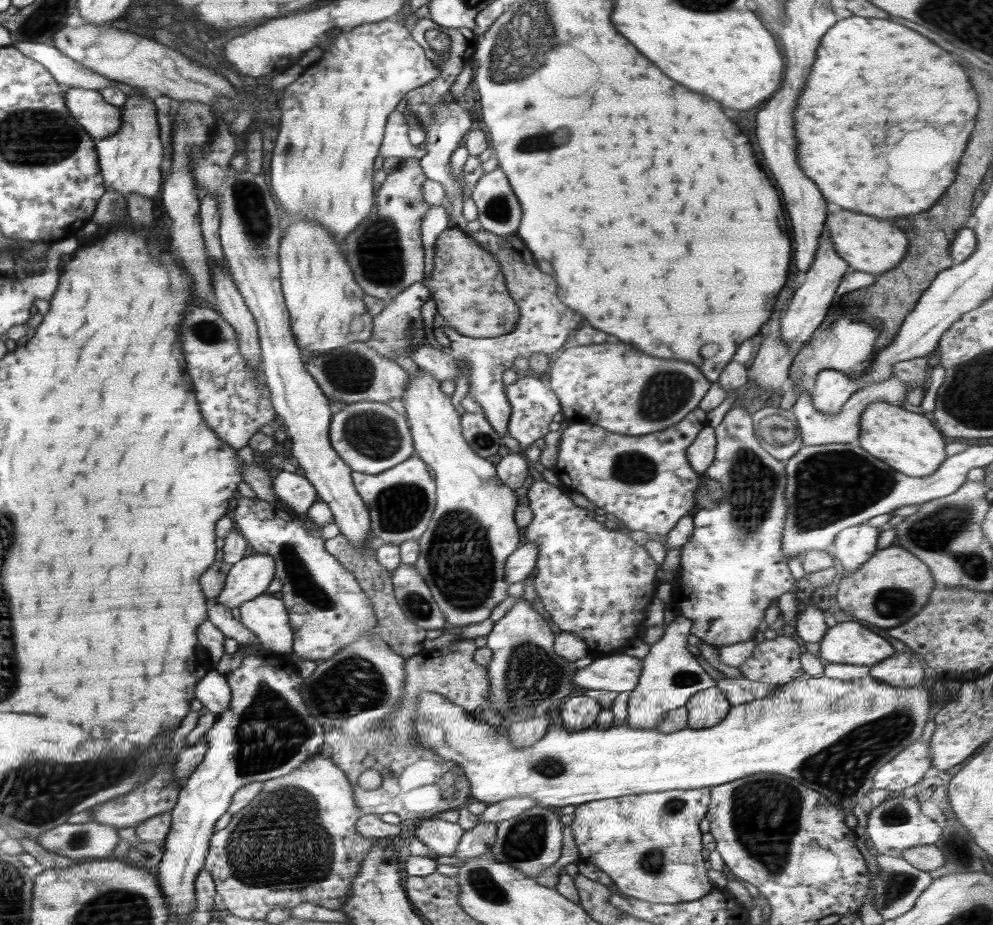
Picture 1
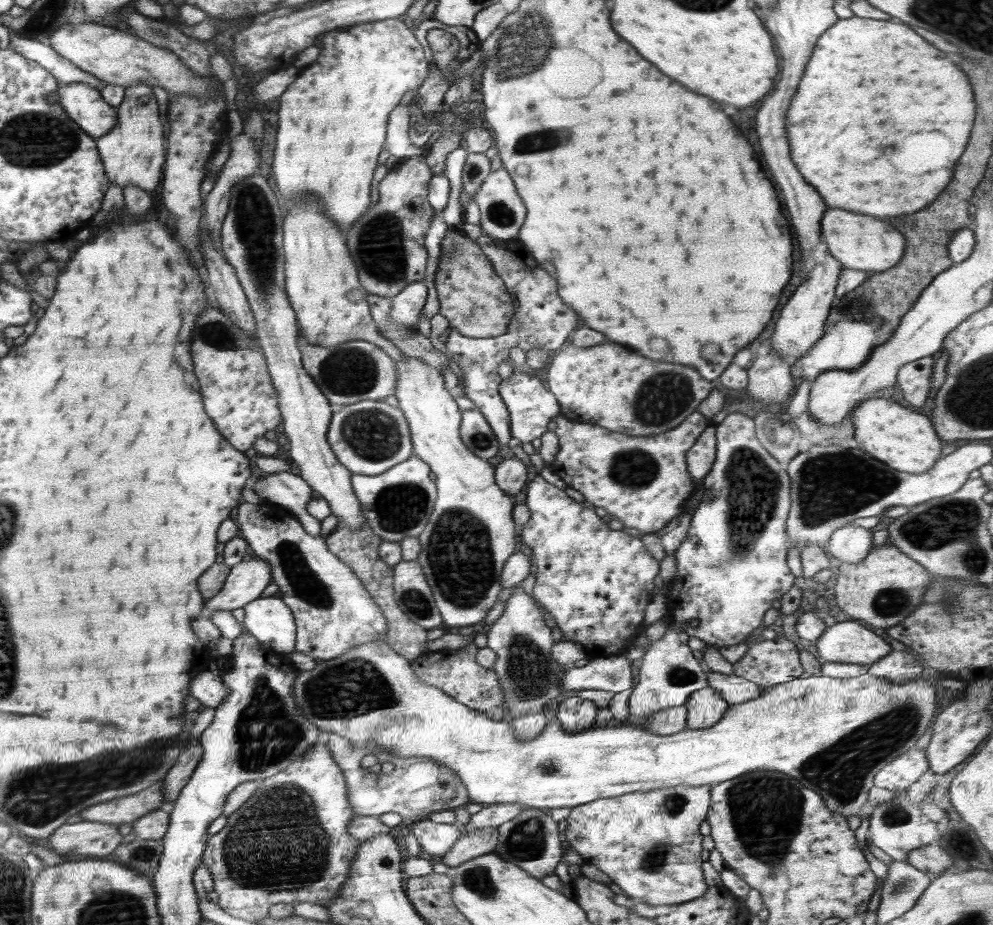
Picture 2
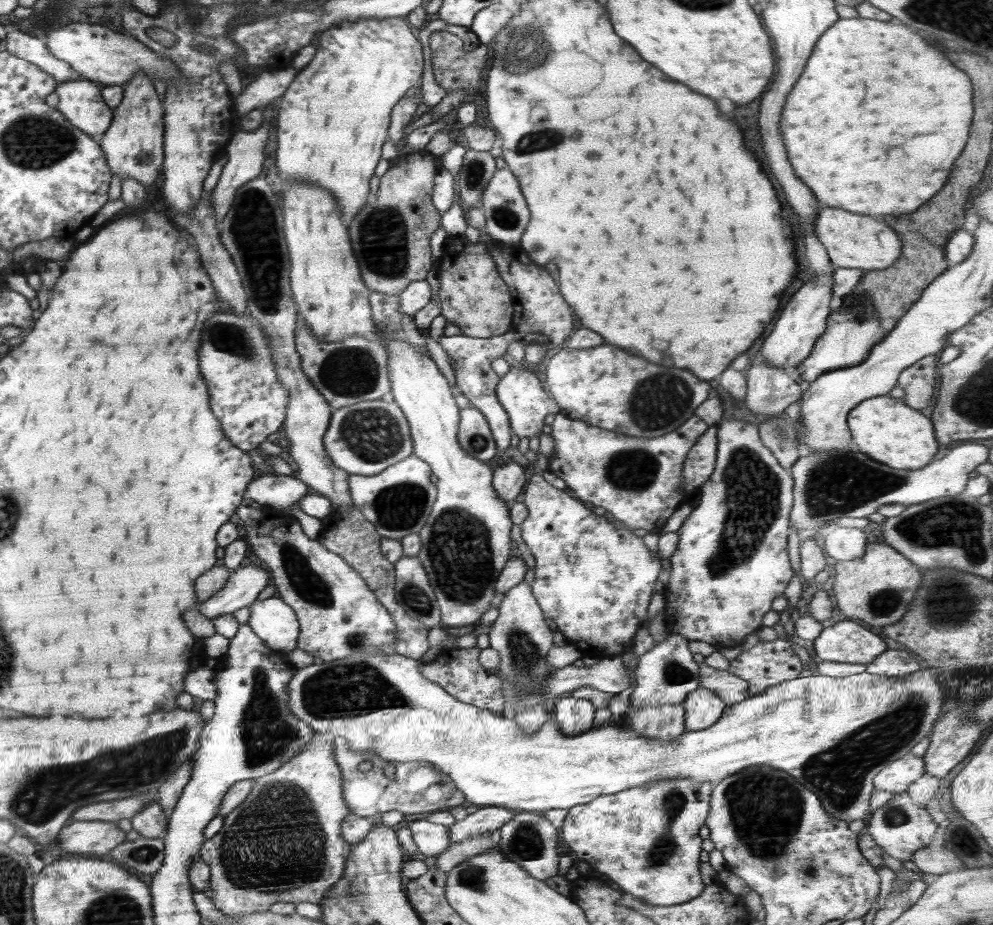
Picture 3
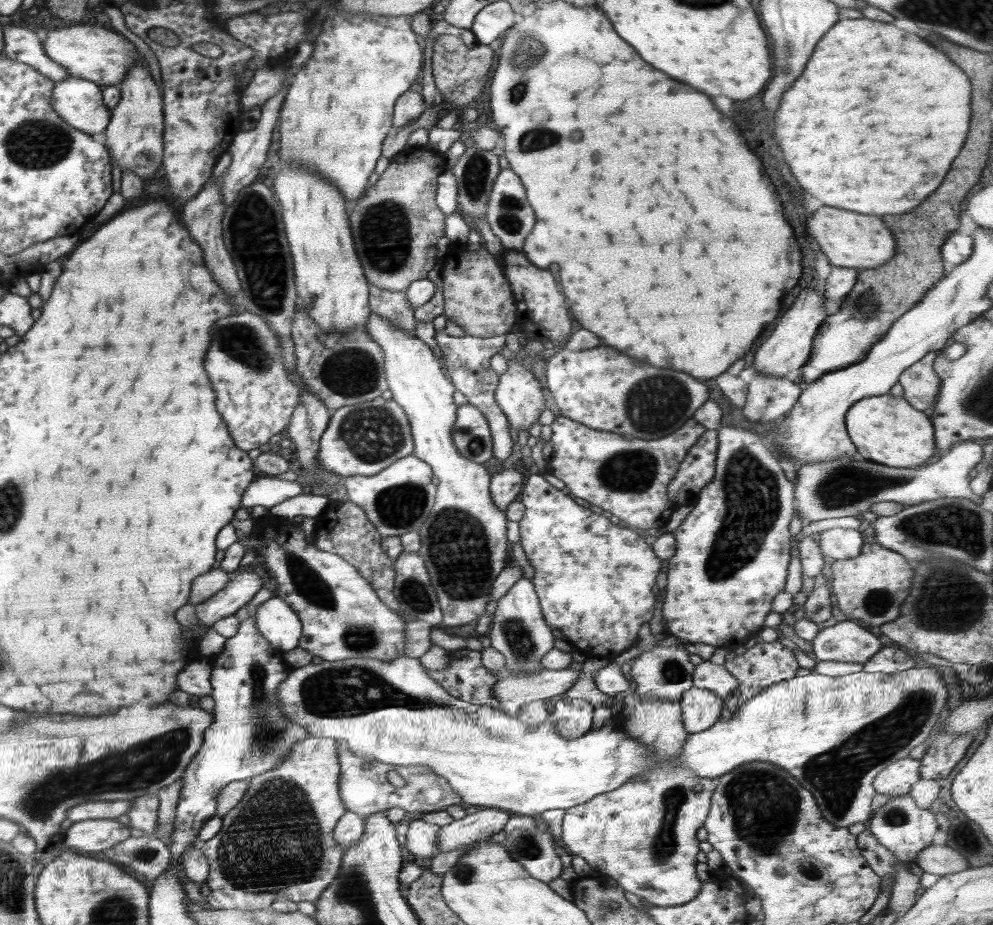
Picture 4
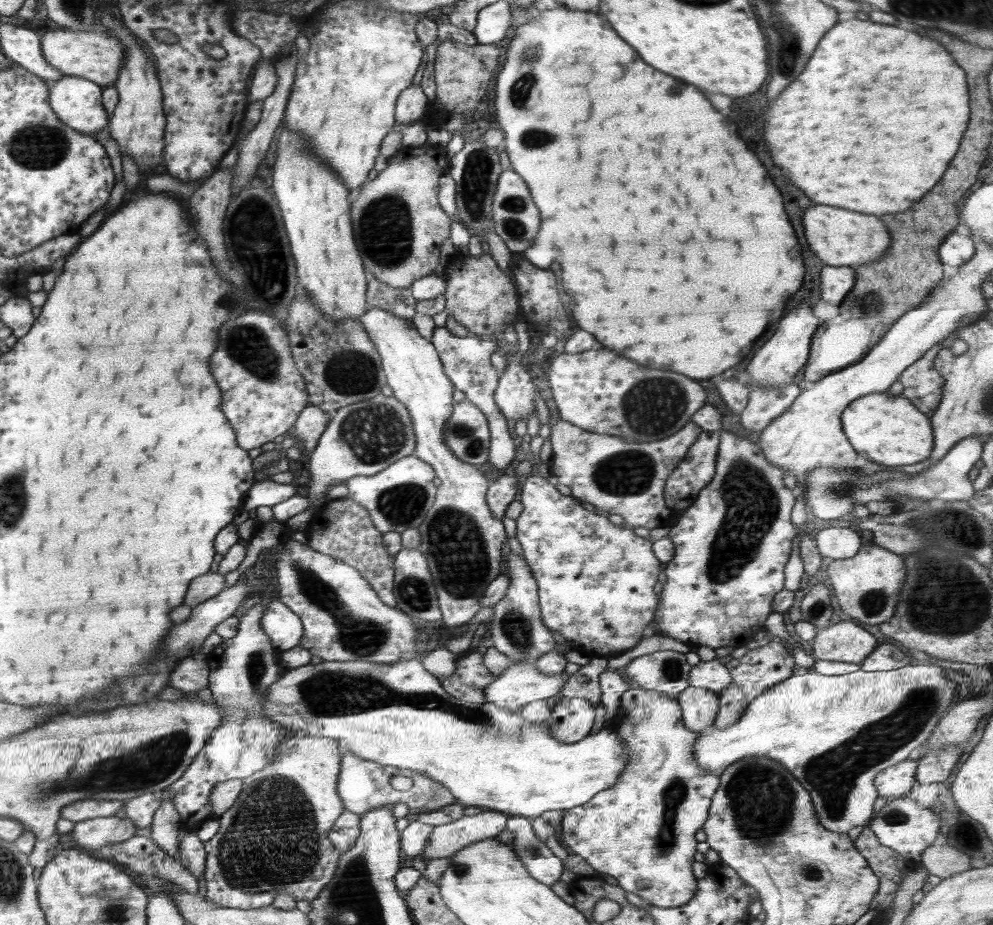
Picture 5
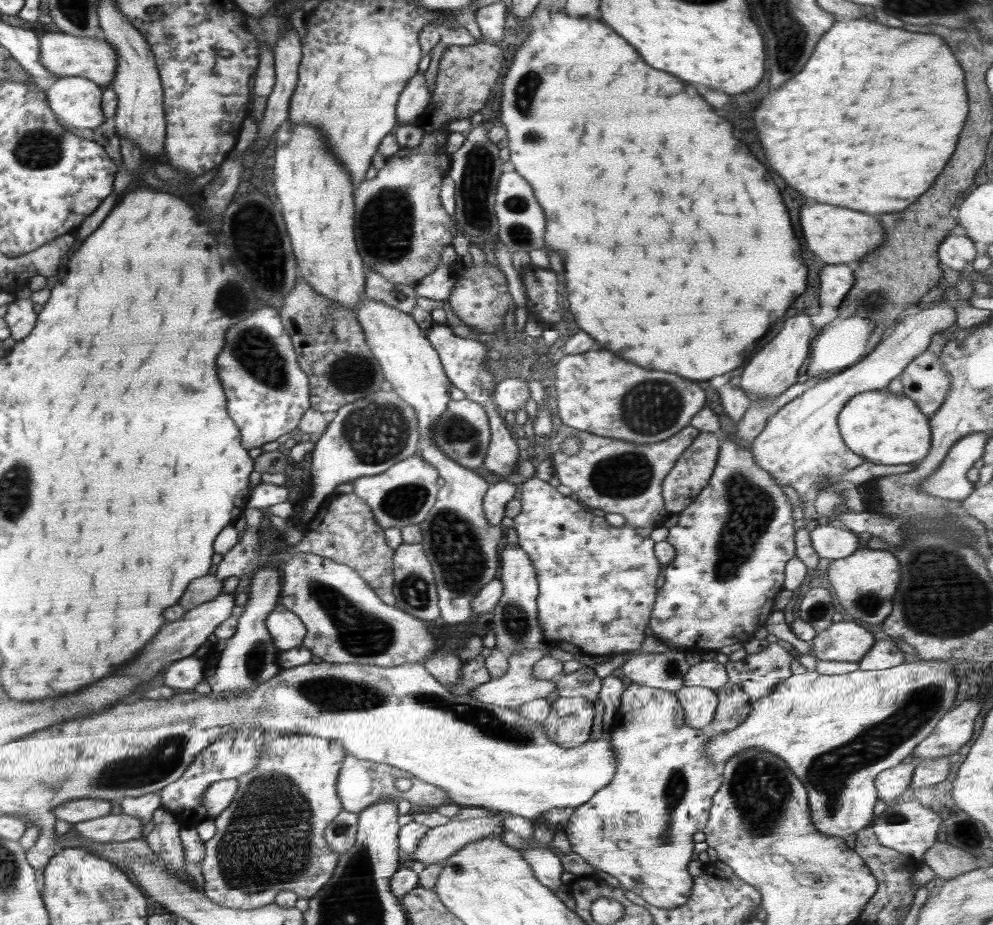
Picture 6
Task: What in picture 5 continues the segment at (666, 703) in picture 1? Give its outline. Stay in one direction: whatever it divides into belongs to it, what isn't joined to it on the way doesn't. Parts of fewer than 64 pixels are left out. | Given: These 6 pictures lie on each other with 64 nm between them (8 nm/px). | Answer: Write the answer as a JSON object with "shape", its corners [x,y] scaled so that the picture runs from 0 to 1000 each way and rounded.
{"shape":[[[669,703],[638,711],[629,721],[634,735],[649,747],[661,747],[677,756],[694,744],[696,720],[691,708],[679,703]]]}

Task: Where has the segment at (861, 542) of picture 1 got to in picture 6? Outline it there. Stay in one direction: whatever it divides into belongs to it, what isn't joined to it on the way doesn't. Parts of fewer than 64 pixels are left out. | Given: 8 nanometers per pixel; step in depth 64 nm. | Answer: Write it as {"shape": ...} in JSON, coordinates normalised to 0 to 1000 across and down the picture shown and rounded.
{"shape":[[[824,568],[816,575],[818,591],[826,603],[837,606],[853,603],[865,594],[864,578],[856,572]]]}

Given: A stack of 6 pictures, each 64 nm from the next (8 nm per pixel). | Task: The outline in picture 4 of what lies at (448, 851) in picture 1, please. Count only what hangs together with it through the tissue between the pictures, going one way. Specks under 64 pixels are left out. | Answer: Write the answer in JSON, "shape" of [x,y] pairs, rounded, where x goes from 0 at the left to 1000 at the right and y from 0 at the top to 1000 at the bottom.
{"shape":[[[424,884],[413,885],[409,901],[409,912],[407,915],[419,925],[419,928],[437,926],[443,919],[441,901],[443,893],[426,889]]]}

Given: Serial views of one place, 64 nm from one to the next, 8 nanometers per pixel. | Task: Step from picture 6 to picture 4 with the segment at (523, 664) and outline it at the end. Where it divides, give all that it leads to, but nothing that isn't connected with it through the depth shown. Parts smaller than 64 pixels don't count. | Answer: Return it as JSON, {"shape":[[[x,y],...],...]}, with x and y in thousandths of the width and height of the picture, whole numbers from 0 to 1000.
{"shape":[[[573,720],[566,724],[547,723],[534,729],[508,726],[497,744],[497,754],[504,758],[504,768],[512,774],[521,774],[523,766],[536,758],[549,758],[570,749],[582,738],[582,729],[583,724]]]}

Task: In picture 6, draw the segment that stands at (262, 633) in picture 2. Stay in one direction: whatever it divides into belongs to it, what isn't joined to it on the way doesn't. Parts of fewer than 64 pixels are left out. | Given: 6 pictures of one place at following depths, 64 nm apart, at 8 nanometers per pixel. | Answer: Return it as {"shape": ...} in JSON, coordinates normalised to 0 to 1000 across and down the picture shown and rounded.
{"shape":[[[282,651],[268,668],[268,679],[282,705],[299,699],[304,696],[307,689],[304,670]]]}

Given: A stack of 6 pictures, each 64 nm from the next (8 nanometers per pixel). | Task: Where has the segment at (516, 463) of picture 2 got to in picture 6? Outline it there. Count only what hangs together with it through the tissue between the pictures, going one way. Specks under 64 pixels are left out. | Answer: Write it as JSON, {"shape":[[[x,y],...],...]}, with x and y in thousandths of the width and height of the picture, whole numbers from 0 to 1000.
{"shape":[[[511,518],[494,523],[486,538],[486,550],[493,568],[504,568],[510,554],[510,546],[520,536],[522,525]]]}

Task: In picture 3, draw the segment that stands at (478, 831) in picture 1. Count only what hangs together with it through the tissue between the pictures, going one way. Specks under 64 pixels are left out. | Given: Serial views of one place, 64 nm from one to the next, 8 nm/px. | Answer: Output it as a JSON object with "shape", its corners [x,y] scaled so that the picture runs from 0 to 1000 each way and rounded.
{"shape":[[[502,898],[495,901],[487,899],[469,906],[463,909],[463,911],[453,915],[445,923],[440,924],[438,935],[441,941],[451,944],[452,941],[462,938],[462,935],[467,930],[471,930],[471,928],[475,928],[475,925],[481,922],[485,923],[485,921],[495,919],[504,910],[504,907],[505,903]]]}

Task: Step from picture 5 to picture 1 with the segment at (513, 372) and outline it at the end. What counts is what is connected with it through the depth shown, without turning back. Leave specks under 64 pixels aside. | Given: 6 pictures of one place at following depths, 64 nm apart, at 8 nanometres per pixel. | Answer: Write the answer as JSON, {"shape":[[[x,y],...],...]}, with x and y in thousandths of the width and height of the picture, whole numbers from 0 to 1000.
{"shape":[[[527,408],[515,416],[508,417],[516,445],[512,455],[512,469],[522,476],[526,485],[536,482],[542,474],[554,467],[553,458],[561,445],[565,445],[562,427],[553,418],[551,411],[540,408]]]}

